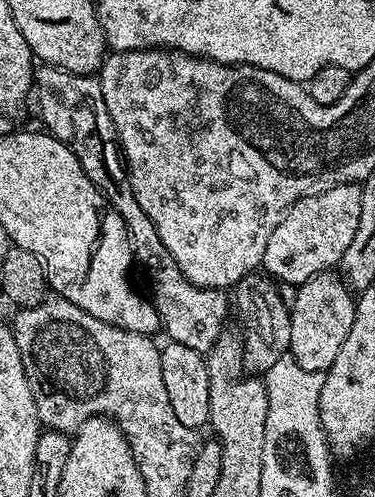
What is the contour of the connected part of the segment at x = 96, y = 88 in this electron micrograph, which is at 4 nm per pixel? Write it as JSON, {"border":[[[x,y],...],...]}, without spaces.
{"border":[[[41,64],[34,73],[34,84],[30,94],[31,100],[36,101],[36,113],[40,116],[43,128],[53,137],[70,147],[90,183],[98,187],[100,194],[105,197],[112,209],[118,213],[122,223],[128,232],[128,242],[132,245],[132,256],[137,266],[144,268],[144,273],[148,276],[148,285],[152,288],[150,300],[152,306],[158,311],[160,316],[160,329],[165,333],[168,341],[182,343],[182,347],[194,347],[194,351],[207,355],[214,343],[226,332],[224,320],[230,317],[230,297],[223,289],[203,289],[194,283],[190,283],[182,275],[182,271],[174,263],[174,255],[166,251],[166,243],[158,239],[158,231],[154,231],[154,223],[146,219],[146,211],[138,204],[138,199],[134,199],[134,191],[128,182],[128,171],[122,160],[122,154],[118,148],[116,140],[116,128],[110,119],[110,111],[106,111],[106,99],[102,99],[102,87],[99,76],[86,73],[67,73],[61,69],[55,69],[52,65]]]}

